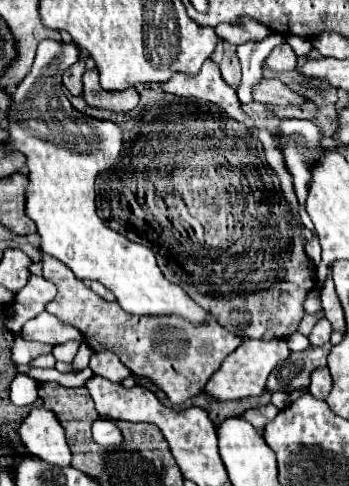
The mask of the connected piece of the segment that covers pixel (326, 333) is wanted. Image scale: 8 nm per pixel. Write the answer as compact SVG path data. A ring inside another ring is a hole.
M320 319L316 323L316 327L312 329L312 333L308 335L310 339L310 345L324 345L330 341L330 335L332 335L332 325L328 319Z

